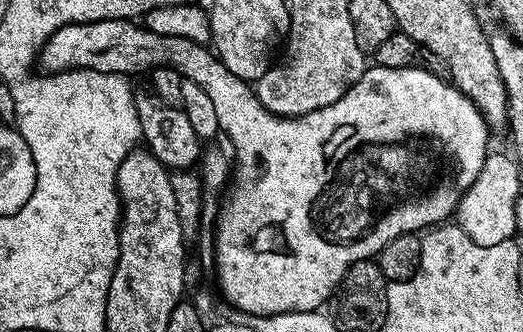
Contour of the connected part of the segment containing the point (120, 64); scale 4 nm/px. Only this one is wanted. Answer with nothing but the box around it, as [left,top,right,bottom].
[40,18,488,316]

